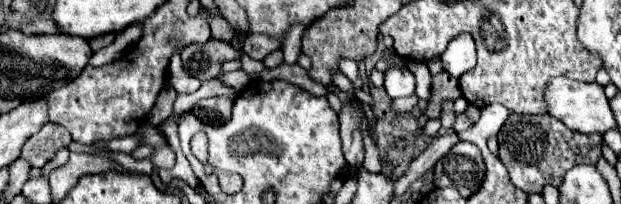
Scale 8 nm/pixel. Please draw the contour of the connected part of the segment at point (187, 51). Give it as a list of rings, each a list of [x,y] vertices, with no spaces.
[[[209,40],[205,46],[201,44],[191,44],[187,48],[183,48],[181,52],[181,60],[183,60],[183,68],[189,76],[197,76],[199,80],[209,80],[209,78],[217,78],[219,68],[223,62],[227,60],[239,60],[241,68],[253,78],[255,74],[265,70],[263,62],[257,62],[253,58],[249,58],[245,52],[233,48],[227,42],[219,42],[219,40]]]

